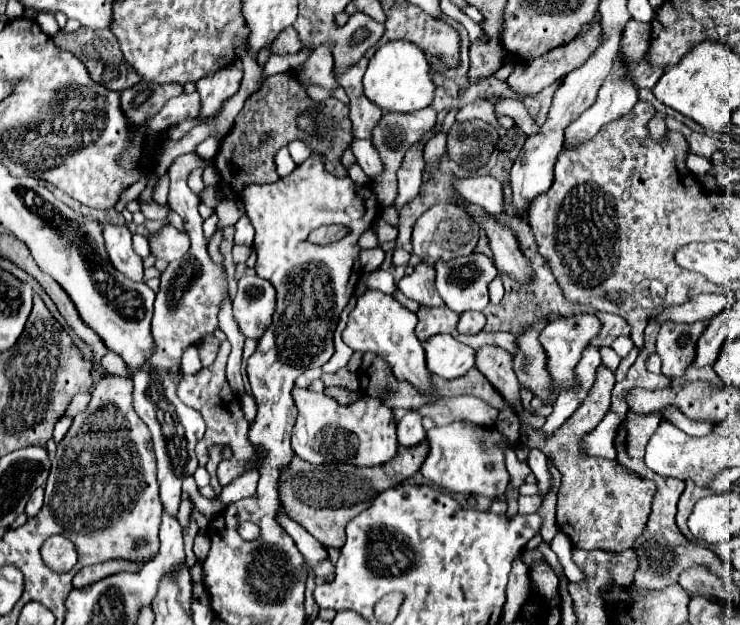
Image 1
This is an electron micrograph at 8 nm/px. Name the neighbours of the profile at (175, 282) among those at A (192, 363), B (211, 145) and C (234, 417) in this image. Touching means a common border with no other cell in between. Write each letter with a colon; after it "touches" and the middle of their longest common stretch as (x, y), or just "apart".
A: touches (182, 355)
B: touches (199, 156)
C: touches (198, 412)

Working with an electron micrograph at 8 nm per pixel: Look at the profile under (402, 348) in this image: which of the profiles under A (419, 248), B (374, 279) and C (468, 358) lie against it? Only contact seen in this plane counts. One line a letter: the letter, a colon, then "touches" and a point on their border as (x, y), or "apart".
A: apart
B: touches (381, 292)
C: touches (425, 358)

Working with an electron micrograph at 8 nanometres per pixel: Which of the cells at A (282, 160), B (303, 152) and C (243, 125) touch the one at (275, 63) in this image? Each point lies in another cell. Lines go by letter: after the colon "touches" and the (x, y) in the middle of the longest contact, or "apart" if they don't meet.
A: apart
B: apart
C: touches (279, 72)

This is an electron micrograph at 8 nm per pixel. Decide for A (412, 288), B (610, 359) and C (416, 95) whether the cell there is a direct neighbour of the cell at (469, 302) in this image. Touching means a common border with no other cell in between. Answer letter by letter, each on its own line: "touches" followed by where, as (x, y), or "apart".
A: touches (436, 287)
B: apart
C: apart

